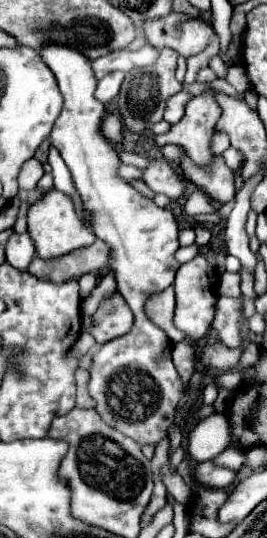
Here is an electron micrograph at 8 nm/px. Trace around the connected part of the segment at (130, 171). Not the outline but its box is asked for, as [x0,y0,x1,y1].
[119,164,143,180]

